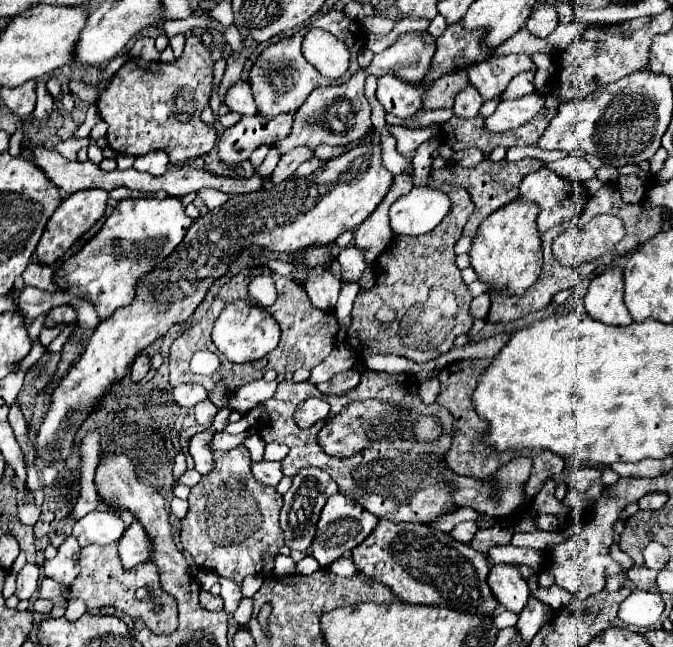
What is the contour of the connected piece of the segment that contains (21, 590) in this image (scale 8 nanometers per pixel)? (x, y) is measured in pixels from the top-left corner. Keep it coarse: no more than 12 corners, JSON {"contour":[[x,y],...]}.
{"contour":[[26,563],[16,581],[18,599],[30,599],[38,589],[40,567]]}

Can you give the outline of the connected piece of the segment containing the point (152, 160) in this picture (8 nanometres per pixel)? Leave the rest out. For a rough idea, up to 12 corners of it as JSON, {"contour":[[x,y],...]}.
{"contour":[[164,151],[140,155],[134,169],[152,175],[162,175],[168,169]]}

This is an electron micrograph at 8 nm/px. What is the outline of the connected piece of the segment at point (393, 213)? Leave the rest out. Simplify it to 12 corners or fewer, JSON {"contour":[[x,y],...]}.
{"contour":[[412,187],[390,207],[396,235],[424,235],[448,213],[438,189]]}

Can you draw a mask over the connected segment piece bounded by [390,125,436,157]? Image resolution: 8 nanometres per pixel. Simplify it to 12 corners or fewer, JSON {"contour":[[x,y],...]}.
{"contour":[[392,127],[396,149],[412,157],[416,147],[434,135],[434,127]]}

